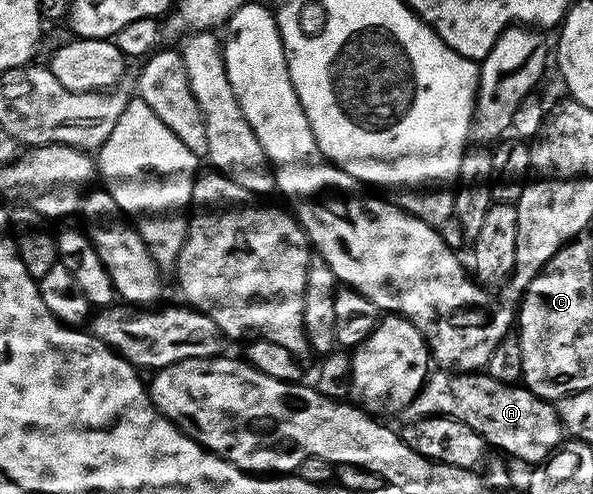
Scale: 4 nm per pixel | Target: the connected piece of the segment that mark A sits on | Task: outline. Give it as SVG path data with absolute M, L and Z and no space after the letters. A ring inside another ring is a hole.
M452 370L430 371L419 394L415 394L415 398L411 398L411 402L403 412L409 420L418 420L428 416L455 418L459 422L471 426L471 430L475 430L475 434L482 436L490 449L498 448L499 451L506 452L507 455L529 464L528 466L536 466L549 459L561 447L567 436L561 419L557 417L556 407L550 401L541 399L520 383L504 384L481 370L464 374Z

